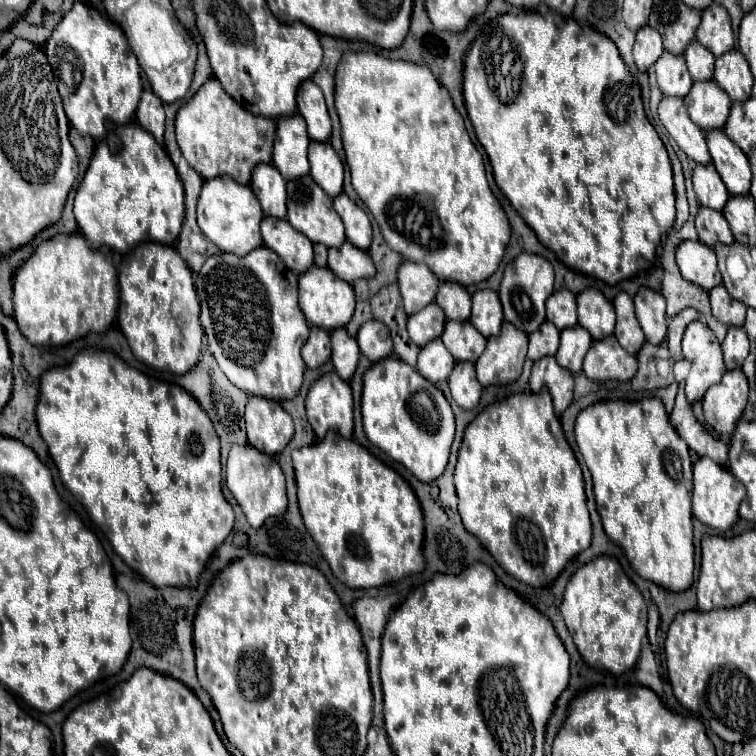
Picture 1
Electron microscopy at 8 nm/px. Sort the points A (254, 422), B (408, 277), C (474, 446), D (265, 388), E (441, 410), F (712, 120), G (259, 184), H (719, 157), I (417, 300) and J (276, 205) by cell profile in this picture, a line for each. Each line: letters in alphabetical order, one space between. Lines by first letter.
A
B I
C
D
E
F
G J
H

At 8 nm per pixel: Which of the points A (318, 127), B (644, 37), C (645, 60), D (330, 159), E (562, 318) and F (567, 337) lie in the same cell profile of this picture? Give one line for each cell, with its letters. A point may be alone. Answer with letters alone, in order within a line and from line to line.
A
B C
D
E
F

